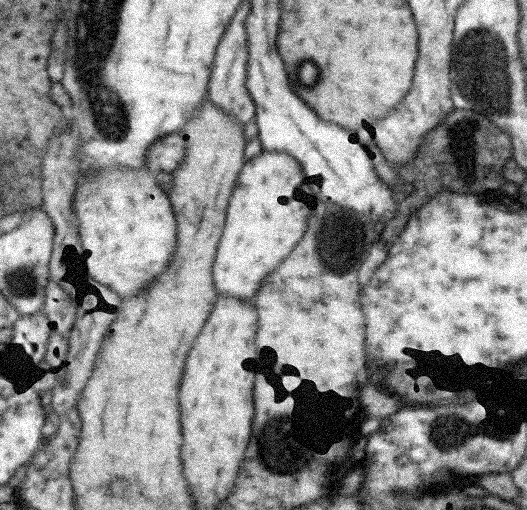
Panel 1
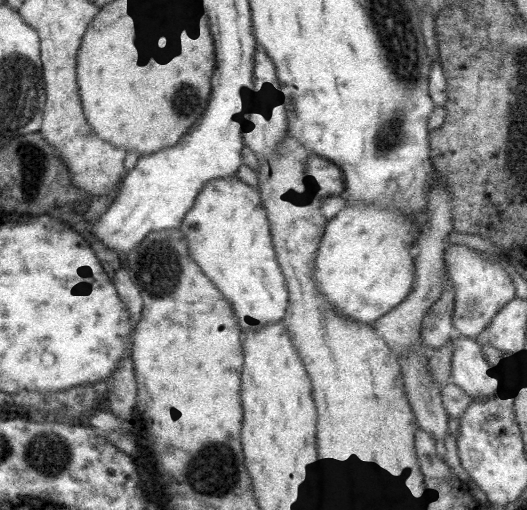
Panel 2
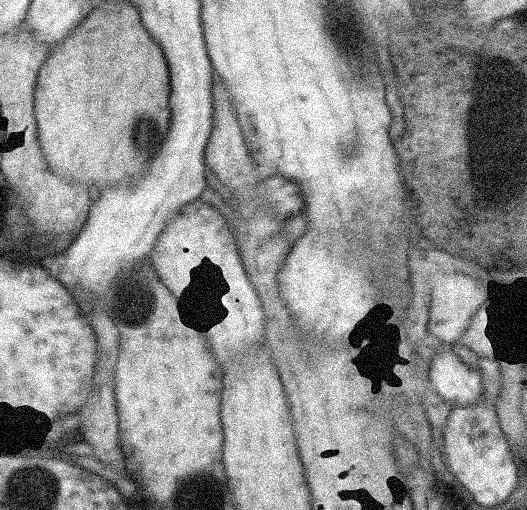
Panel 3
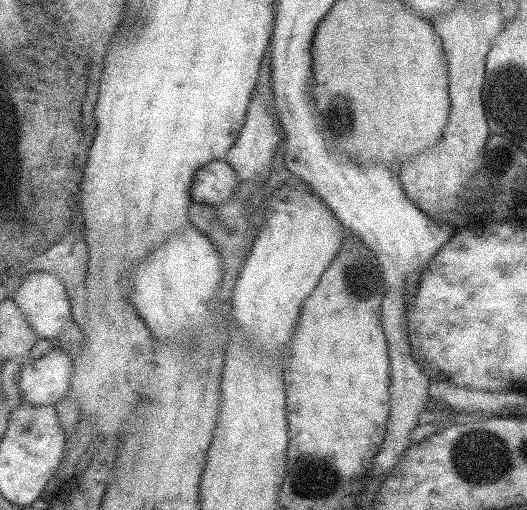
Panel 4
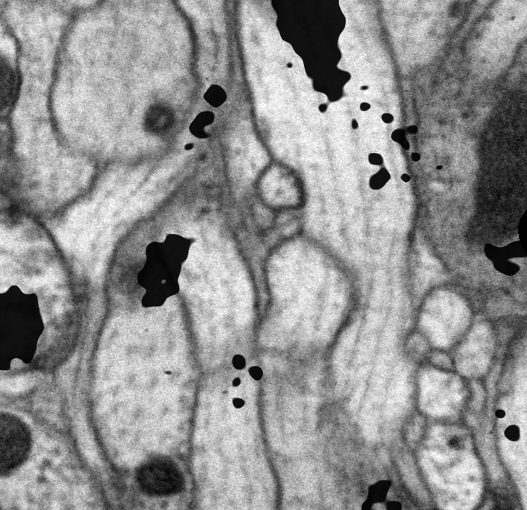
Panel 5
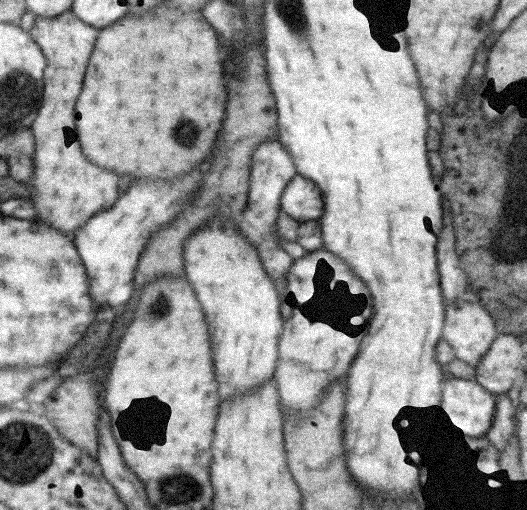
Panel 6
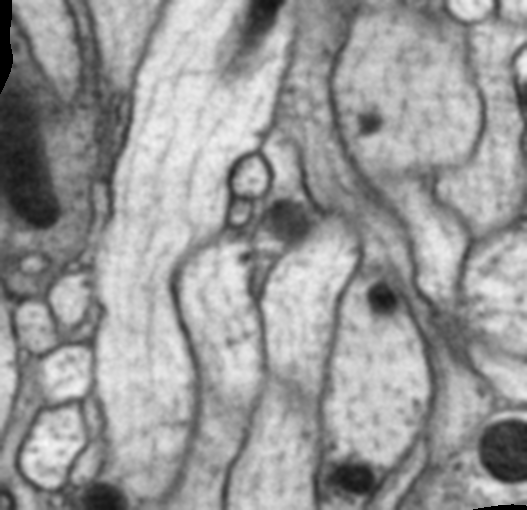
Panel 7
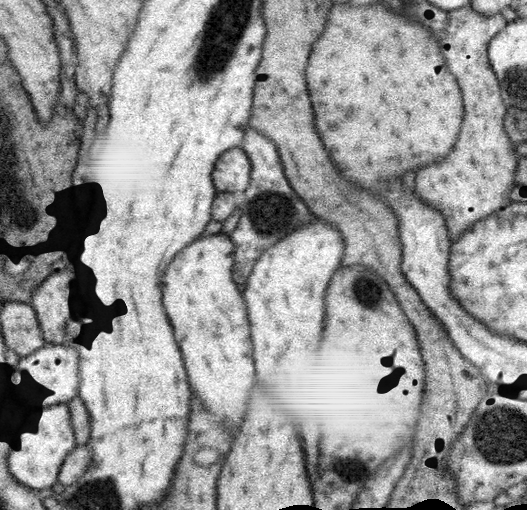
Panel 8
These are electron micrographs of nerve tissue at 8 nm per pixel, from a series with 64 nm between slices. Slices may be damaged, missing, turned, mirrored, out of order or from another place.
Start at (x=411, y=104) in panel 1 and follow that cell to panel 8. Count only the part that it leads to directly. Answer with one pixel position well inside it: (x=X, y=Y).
(x=477, y=179)

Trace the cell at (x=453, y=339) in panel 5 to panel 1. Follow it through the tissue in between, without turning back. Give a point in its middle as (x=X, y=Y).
(x=17, y=263)

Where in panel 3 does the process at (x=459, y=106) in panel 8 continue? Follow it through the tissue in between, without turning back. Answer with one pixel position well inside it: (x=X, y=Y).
(x=96, y=92)

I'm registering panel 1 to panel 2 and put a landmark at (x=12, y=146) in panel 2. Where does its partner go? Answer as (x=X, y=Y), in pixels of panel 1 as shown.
(x=483, y=125)

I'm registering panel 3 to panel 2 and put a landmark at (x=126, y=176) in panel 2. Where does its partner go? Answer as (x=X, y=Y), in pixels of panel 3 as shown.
(x=91, y=206)

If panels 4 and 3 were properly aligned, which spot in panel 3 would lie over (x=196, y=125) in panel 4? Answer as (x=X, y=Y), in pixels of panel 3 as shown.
(x=290, y=140)

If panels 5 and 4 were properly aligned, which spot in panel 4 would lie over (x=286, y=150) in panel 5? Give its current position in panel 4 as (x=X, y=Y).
(x=211, y=148)

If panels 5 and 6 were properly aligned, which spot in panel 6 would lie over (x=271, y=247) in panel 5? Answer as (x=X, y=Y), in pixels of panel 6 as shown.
(x=294, y=256)

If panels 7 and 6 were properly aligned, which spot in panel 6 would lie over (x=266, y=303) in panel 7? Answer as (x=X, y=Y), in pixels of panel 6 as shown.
(x=275, y=325)

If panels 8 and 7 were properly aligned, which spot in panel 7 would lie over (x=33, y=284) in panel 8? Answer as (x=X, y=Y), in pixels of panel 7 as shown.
(x=48, y=284)

